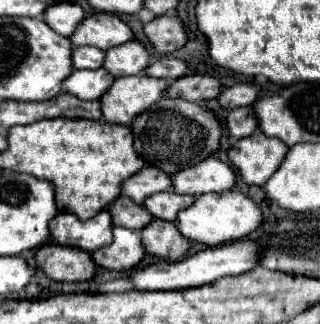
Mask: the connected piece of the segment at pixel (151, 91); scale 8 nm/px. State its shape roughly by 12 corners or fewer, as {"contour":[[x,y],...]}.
{"contour":[[118,77],[100,97],[102,117],[128,125],[158,101],[166,81]]}

